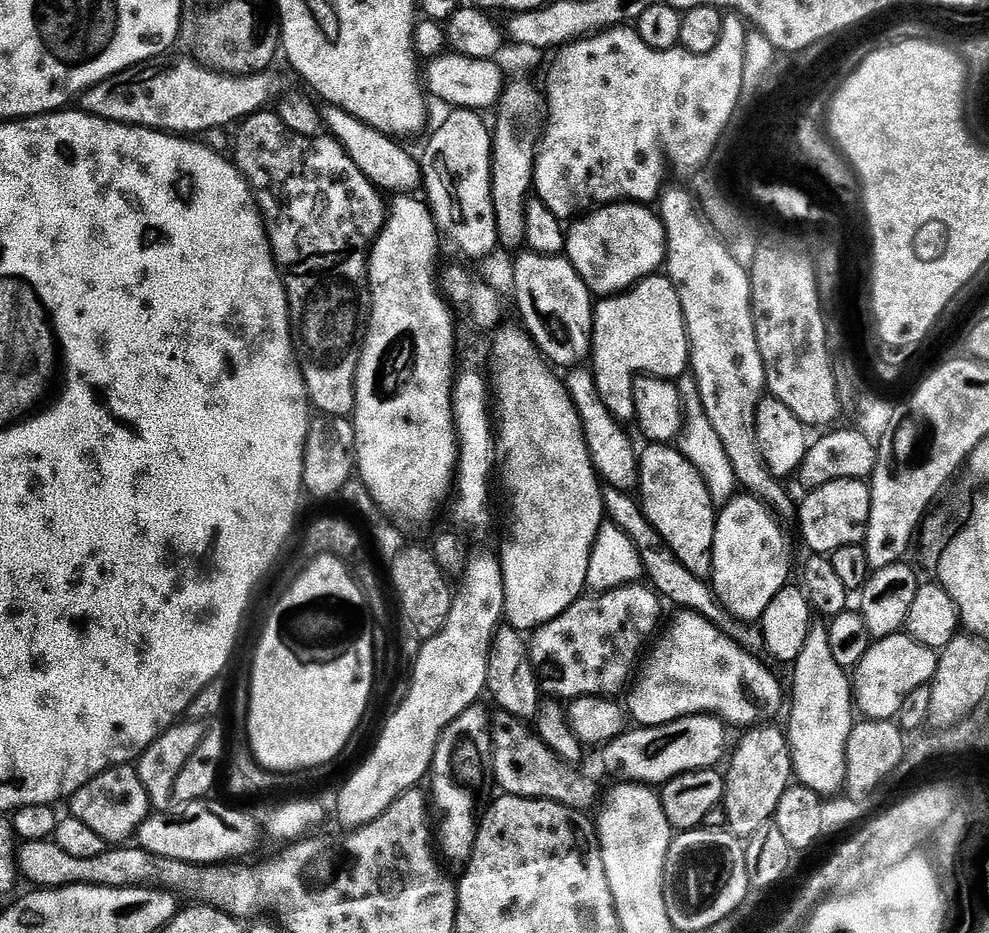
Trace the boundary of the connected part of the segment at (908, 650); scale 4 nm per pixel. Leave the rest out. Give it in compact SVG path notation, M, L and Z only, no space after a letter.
M897 634L876 640L868 647L862 662L854 669L854 700L859 711L861 708L864 711L863 715L869 720L892 720L898 714L906 694L931 685L939 661L937 649L922 646L913 636Z

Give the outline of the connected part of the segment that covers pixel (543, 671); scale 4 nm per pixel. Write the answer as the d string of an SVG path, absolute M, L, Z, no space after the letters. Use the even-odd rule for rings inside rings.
M633 582L608 592L585 594L558 618L541 624L531 633L526 655L530 664L532 660L541 690L560 702L579 696L612 698L615 692L623 693L636 659L638 664L645 651L644 643L661 627L660 604L661 597L647 583Z

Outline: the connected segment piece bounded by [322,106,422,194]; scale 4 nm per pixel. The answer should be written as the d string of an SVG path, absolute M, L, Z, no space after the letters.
M331 106L323 109L322 120L327 131L342 145L348 157L356 163L358 170L362 170L362 174L366 174L377 189L386 188L392 194L408 194L421 187L422 173L417 157L412 157L402 145L395 144L392 141L395 139L389 133L379 132L366 122L351 116L346 110Z

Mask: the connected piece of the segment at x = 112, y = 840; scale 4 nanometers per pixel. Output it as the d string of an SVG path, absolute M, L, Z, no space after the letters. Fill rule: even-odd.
M121 764L98 774L70 797L71 804L71 816L78 818L78 822L86 822L94 834L102 834L104 841L112 846L131 841L140 823L150 815L146 786L142 786L142 778L132 764Z

